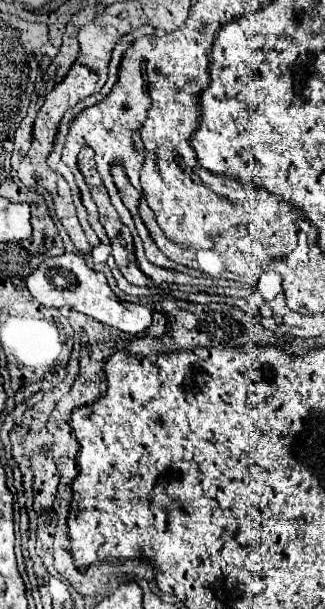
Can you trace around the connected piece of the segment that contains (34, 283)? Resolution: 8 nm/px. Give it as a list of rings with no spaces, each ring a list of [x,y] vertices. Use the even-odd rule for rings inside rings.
[[[64,253],[60,257],[48,257],[40,263],[40,267],[26,277],[26,287],[32,293],[32,297],[42,303],[44,307],[70,307],[74,311],[80,311],[84,315],[94,317],[96,321],[104,325],[112,325],[114,329],[126,331],[126,333],[140,333],[146,329],[152,321],[152,307],[150,305],[138,305],[116,299],[112,293],[106,275],[92,271],[82,255]]]

